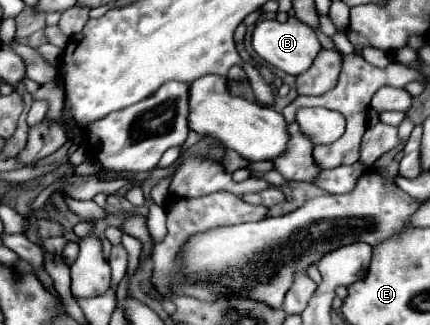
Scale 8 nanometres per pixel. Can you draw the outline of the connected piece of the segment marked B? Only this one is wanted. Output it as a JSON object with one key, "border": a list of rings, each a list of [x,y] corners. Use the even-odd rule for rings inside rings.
{"border":[[[291,16],[287,22],[277,22],[277,20],[259,22],[255,26],[255,32],[253,32],[253,50],[263,60],[273,64],[275,68],[279,68],[287,74],[299,76],[299,74],[307,72],[307,68],[311,68],[311,64],[315,60],[315,54],[319,54],[323,48],[319,44],[317,32],[311,26],[307,26],[305,22],[301,22],[299,18]]]}

